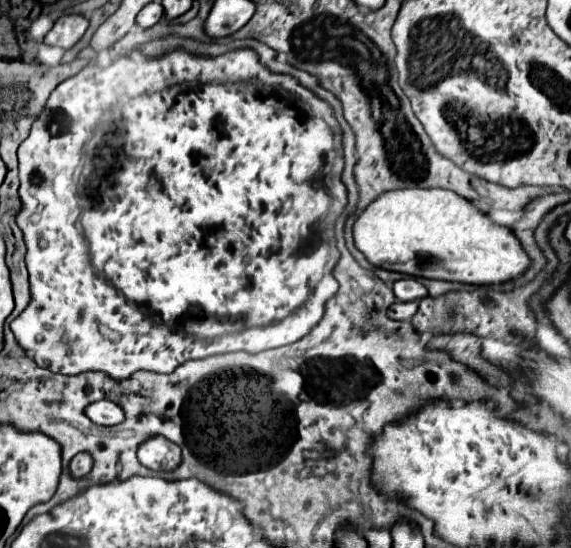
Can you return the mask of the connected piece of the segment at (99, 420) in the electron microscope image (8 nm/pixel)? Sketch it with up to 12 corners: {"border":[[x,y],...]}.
{"border":[[97,401],[85,407],[95,425],[117,425],[123,421],[119,405]]}

